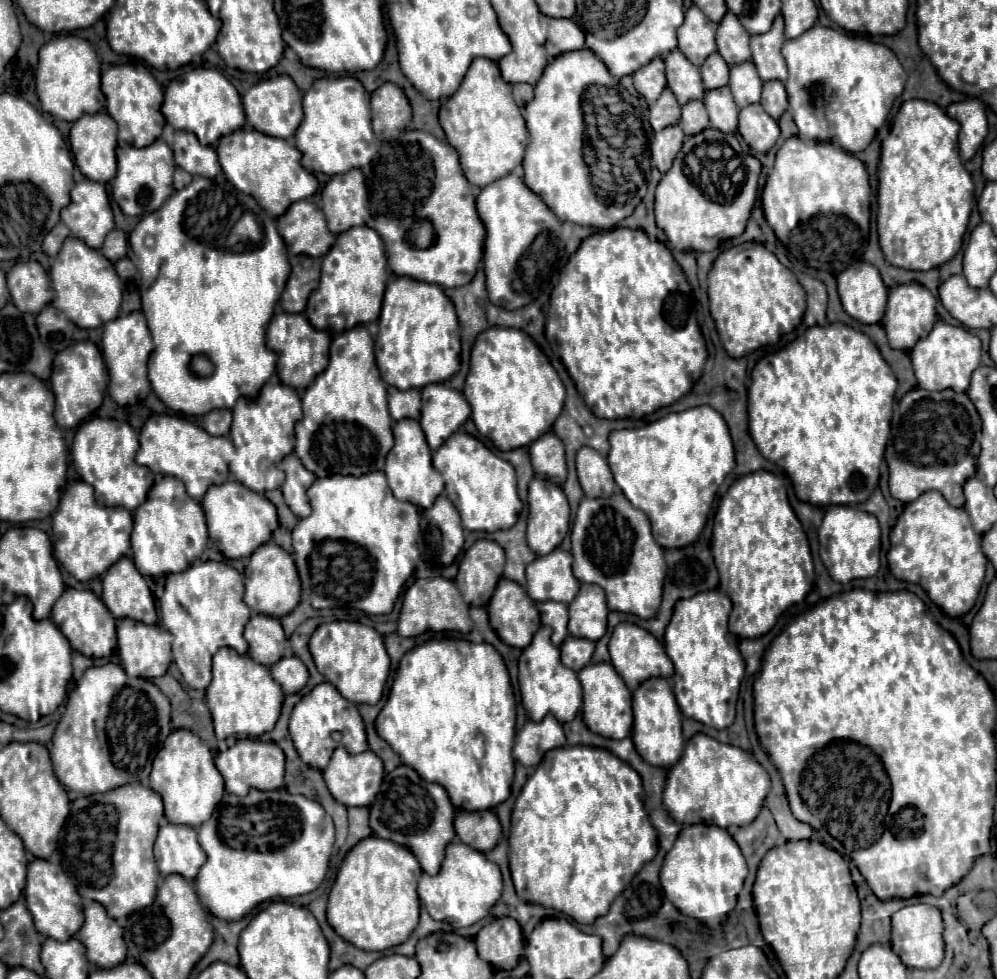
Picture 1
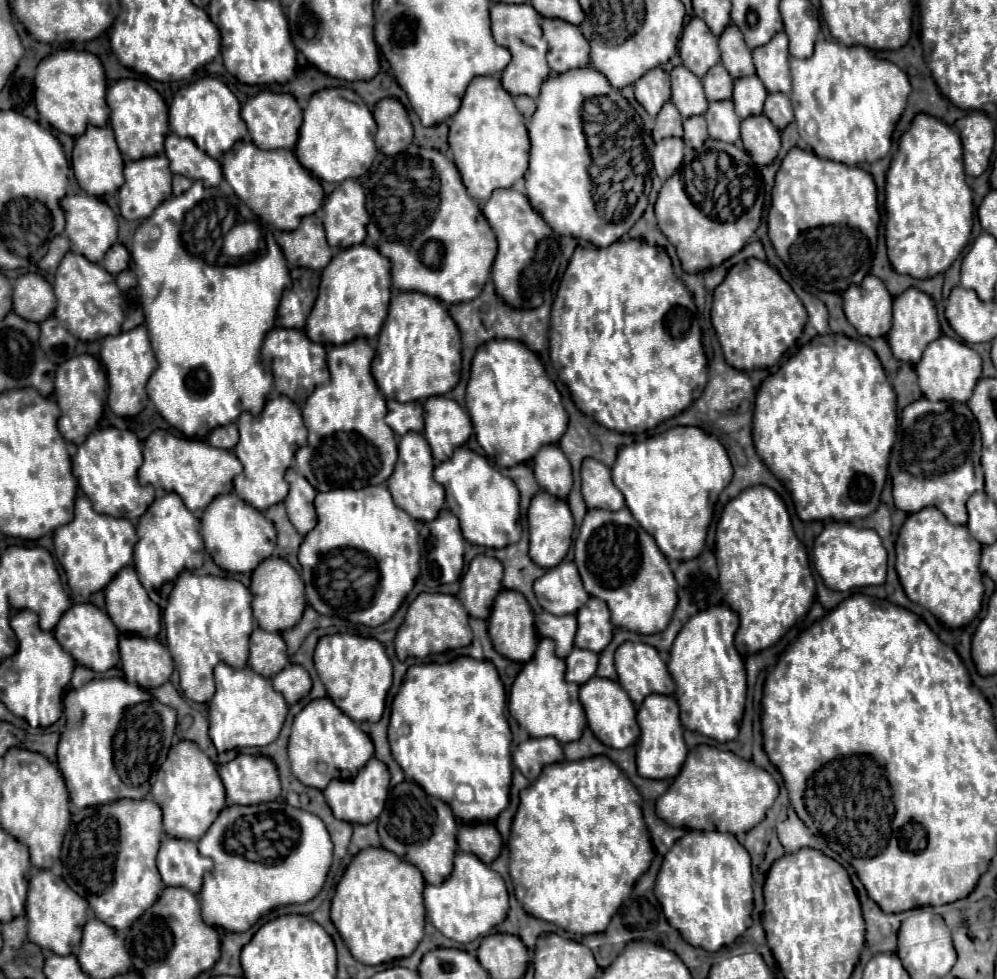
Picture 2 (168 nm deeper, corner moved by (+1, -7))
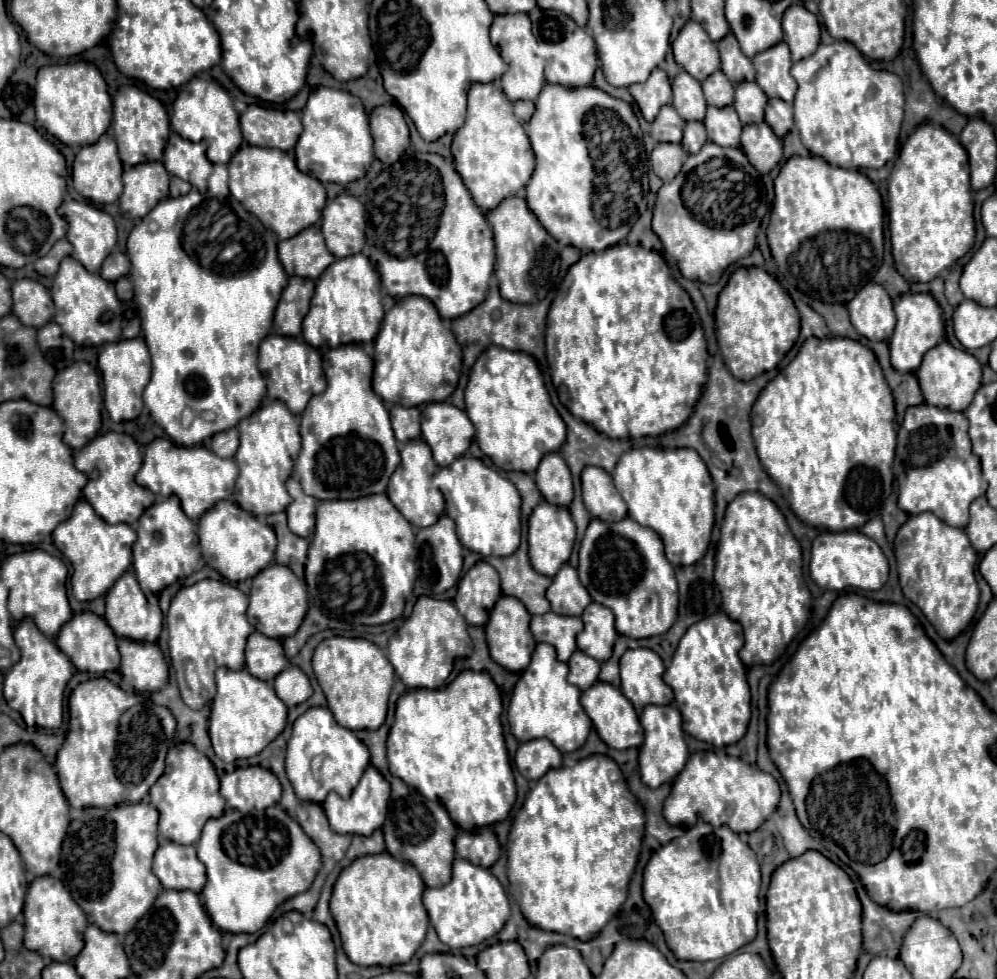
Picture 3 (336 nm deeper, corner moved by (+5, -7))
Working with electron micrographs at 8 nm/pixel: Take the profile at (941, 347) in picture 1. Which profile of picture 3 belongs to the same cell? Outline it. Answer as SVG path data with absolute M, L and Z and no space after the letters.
M941 342L923 356L921 368L915 372L915 376L919 380L919 386L923 388L927 404L955 412L965 412L981 386L981 364L969 352L953 348L949 342Z

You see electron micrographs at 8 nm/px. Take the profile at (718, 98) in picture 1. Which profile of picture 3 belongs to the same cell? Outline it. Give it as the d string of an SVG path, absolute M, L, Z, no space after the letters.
M733 106L727 108L707 108L707 116L703 120L707 128L707 136L711 142L719 146L733 146L739 148L739 136L743 130L743 124L739 116L735 116Z

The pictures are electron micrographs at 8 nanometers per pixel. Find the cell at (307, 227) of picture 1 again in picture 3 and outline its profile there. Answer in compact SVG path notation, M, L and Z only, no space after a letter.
M315 224L291 240L279 242L279 260L289 276L317 280L323 270L335 262L325 246L321 226Z

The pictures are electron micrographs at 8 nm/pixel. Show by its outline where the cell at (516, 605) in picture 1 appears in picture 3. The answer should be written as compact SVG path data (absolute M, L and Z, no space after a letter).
M501 596L491 612L489 622L485 624L489 654L499 666L503 666L509 672L523 672L523 668L527 668L527 664L531 662L535 640L531 636L529 622L531 622L531 614L527 612L527 608L523 608L523 604L519 604L519 600L515 600L513 596Z

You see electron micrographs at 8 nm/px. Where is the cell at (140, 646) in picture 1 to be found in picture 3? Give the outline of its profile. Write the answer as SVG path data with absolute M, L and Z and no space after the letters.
M119 640L121 652L121 676L127 686L135 692L153 694L167 684L169 664L159 650L157 644L135 642L135 640Z

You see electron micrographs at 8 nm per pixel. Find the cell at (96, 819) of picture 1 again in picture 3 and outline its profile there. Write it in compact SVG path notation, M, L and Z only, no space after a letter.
M139 802L111 810L85 808L69 826L61 854L63 884L91 922L105 932L127 934L161 892L159 878L151 872L153 854L159 846L157 820L159 812L151 804Z

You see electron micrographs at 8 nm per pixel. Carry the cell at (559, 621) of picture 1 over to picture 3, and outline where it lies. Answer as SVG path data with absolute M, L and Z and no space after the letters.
M547 612L543 616L531 618L531 632L537 642L547 642L555 646L559 660L569 662L571 654L577 650L575 636L583 630L581 618L561 616L555 612Z

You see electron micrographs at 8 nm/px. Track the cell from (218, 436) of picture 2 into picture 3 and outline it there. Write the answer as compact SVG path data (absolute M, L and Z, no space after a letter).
M237 428L219 432L211 440L211 450L221 458L233 458L237 448L239 448L239 430Z

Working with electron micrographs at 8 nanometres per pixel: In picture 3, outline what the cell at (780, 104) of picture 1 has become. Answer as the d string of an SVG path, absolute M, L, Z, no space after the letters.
M769 100L765 122L771 126L771 130L783 138L793 128L793 106L783 104L783 100Z

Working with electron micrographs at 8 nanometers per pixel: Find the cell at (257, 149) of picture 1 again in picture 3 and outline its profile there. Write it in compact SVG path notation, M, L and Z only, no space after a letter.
M243 144L229 162L229 190L281 240L289 240L303 228L319 224L323 206L327 202L325 186L319 184L319 180L299 172L291 154L279 148L261 148L249 144Z

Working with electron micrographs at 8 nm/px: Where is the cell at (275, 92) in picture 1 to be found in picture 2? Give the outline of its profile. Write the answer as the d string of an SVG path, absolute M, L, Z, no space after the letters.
M263 90L243 106L241 116L249 128L253 142L259 148L271 150L271 148L293 148L295 146L295 140L301 128L301 108L291 94L275 94L275 92Z

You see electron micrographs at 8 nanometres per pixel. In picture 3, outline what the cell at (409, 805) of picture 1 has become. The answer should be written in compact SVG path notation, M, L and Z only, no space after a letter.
M411 790L411 794L403 800L391 802L389 816L383 824L383 836L389 854L397 860L415 864L423 882L429 888L443 886L447 884L447 880L451 880L451 864L455 858L455 834L457 826L451 822L443 804L423 798L417 790Z

